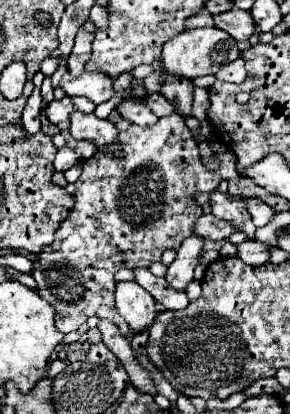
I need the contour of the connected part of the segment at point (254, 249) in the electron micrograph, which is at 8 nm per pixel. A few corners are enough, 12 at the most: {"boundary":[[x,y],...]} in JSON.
{"boundary":[[258,241],[236,245],[246,265],[264,265],[268,261],[268,245]]}

